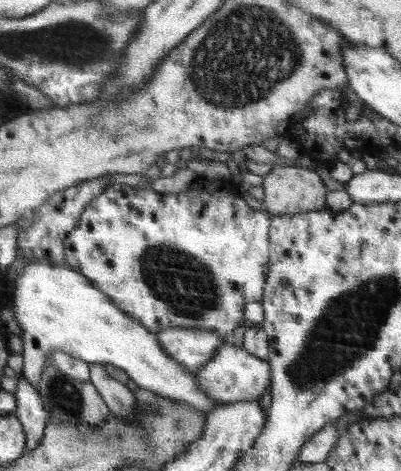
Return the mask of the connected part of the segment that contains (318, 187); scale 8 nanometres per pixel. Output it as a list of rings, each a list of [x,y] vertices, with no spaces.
[[[274,166],[263,178],[263,206],[275,217],[328,209],[326,195],[330,193],[330,187],[327,187],[326,179],[322,179],[322,175],[318,175],[314,170],[302,166]]]

